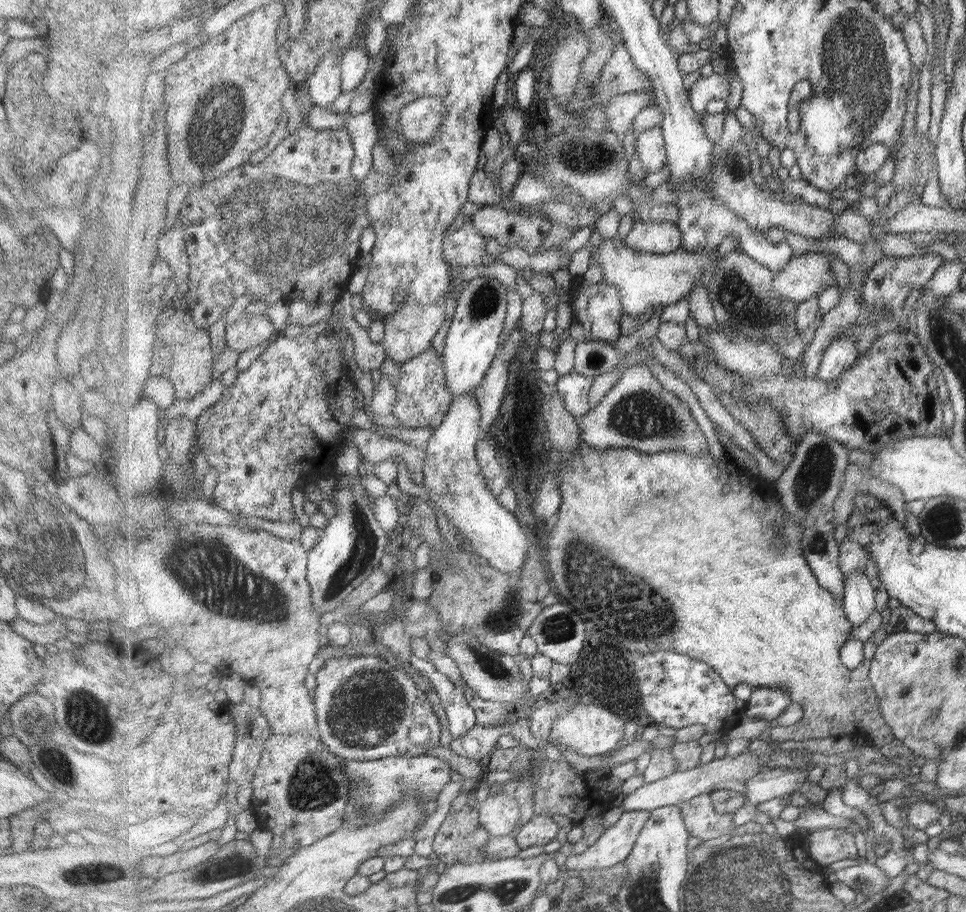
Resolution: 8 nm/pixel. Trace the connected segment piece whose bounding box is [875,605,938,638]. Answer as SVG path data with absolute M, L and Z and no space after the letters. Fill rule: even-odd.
M901 605L891 613L891 622L882 625L883 630L876 631L875 638L886 638L888 635L909 631L914 633L931 634L937 632L936 622L915 614L913 610Z

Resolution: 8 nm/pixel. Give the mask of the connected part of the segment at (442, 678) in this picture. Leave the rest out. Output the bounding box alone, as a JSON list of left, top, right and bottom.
[411,657,475,739]

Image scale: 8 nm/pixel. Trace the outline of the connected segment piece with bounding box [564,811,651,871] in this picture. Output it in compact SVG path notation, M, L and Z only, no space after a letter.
M651 811L624 812L615 827L605 830L599 839L579 855L569 855L564 861L567 870L590 871L611 868L623 863L631 854L639 835L651 817Z

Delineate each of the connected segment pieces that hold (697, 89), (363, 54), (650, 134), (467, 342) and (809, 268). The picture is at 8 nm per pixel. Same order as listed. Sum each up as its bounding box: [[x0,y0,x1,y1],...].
[[689,74,729,113],[342,46,369,90],[637,126,668,173],[442,276,507,398],[773,252,837,303]]

